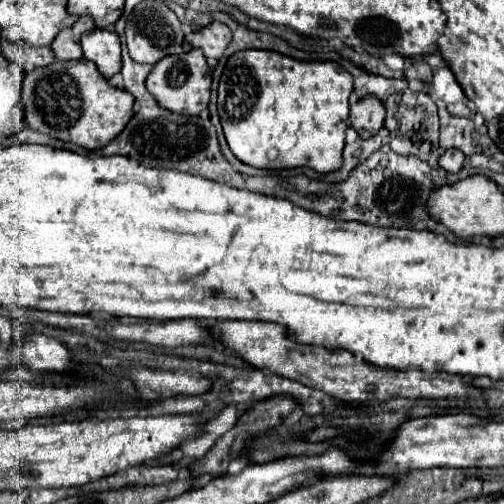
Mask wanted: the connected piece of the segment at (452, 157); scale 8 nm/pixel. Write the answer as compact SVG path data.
M449 149L439 157L439 167L443 167L447 173L457 173L463 167L465 155L459 149Z

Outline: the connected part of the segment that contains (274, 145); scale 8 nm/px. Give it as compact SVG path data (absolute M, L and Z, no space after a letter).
M249 49L229 57L219 81L219 117L233 155L255 169L309 167L317 173L333 173L343 165L345 129L349 125L349 95L353 77L339 63L307 63L275 51Z

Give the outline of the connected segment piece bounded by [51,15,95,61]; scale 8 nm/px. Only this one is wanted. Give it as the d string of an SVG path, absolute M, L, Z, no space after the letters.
M81 15L75 25L59 31L59 35L51 43L51 49L55 51L55 59L57 61L71 61L71 59L77 61L77 59L81 59L83 51L81 51L81 45L79 45L79 37L85 31L91 31L91 29L95 29L93 19L89 15Z

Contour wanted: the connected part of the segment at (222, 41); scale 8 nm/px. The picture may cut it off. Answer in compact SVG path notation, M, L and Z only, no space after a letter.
M213 21L211 25L207 25L207 27L203 27L195 33L185 35L185 43L189 47L203 49L207 59L211 57L211 59L219 61L223 57L225 49L229 47L229 43L231 43L231 37L233 35L231 35L231 29L227 25L223 25L219 21Z

